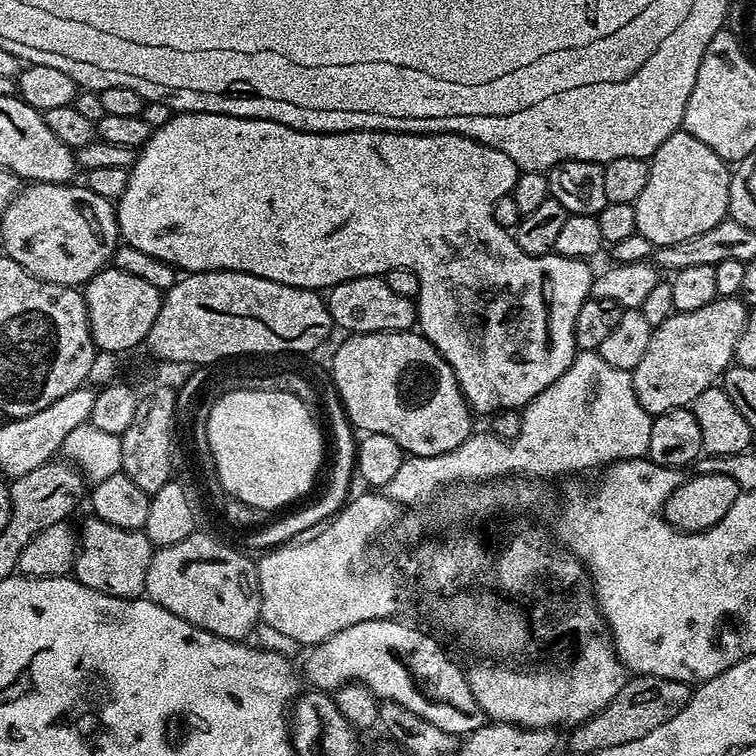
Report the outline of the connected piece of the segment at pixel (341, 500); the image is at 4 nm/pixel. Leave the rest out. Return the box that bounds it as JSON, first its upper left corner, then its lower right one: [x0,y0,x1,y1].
[247,398,358,550]

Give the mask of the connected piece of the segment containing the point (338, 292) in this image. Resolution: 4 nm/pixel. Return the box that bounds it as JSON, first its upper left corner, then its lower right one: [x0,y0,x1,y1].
[326,276,418,334]

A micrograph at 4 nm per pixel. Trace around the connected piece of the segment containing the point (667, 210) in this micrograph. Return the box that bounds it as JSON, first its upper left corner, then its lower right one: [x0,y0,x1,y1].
[635,128,732,247]

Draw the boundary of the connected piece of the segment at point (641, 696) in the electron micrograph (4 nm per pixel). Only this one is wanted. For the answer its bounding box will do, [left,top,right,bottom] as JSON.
[568,674,690,754]

